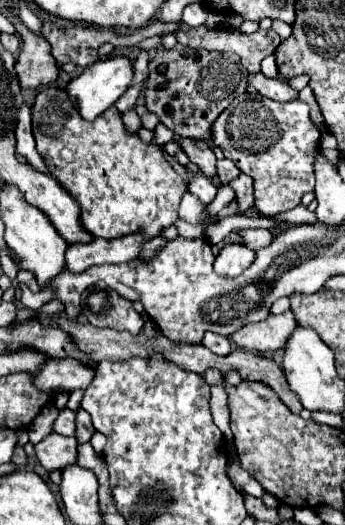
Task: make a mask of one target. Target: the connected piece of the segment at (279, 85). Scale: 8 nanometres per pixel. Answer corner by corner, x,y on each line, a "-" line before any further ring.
262,72
248,74
248,86
252,90
256,90
258,94
262,94
266,98
276,98
280,102
288,102
292,98
298,98
298,92
294,88
290,88
290,84
286,80
266,78

